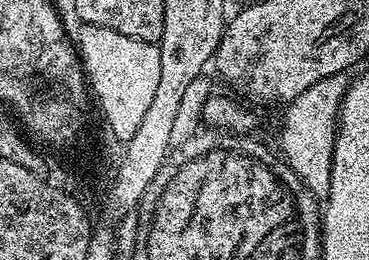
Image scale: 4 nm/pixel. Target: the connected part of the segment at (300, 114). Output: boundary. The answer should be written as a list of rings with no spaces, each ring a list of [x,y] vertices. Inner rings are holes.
[[[347,75],[322,78],[322,82],[314,82],[310,90],[302,90],[295,98],[291,112],[288,115],[288,128],[285,128],[284,147],[281,154],[288,155],[283,159],[298,174],[302,186],[310,190],[310,194],[318,202],[327,202],[330,198],[330,174],[332,173],[332,159],[334,158],[334,142],[340,119],[340,107],[350,83]]]

